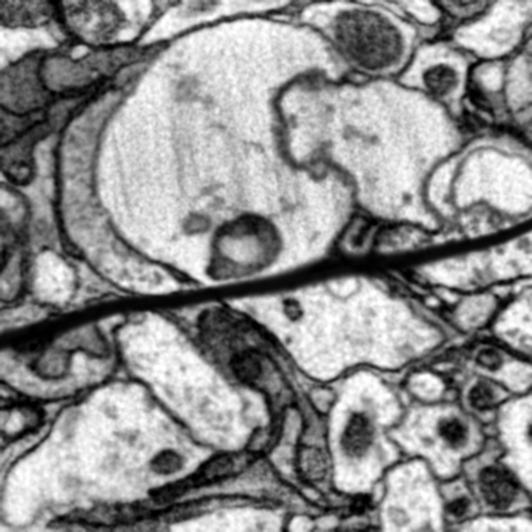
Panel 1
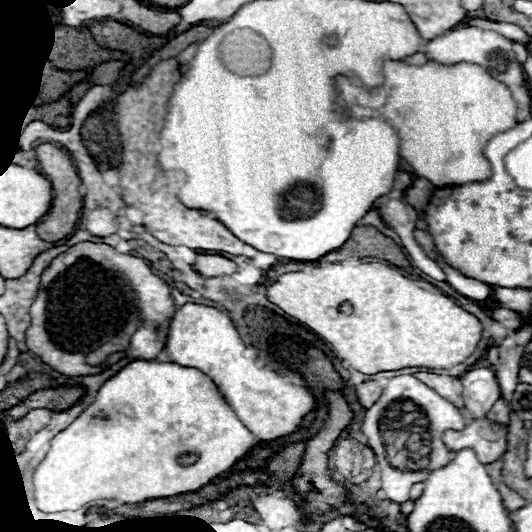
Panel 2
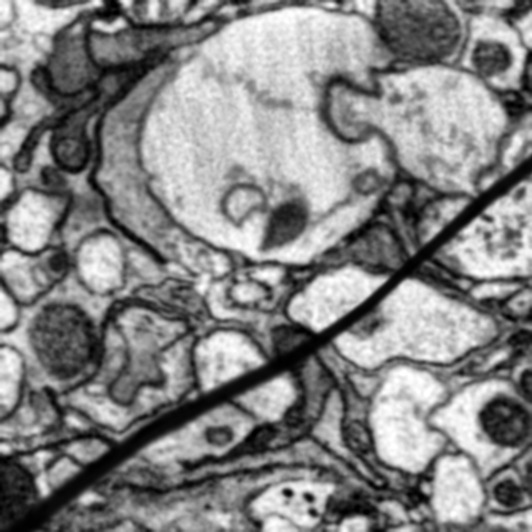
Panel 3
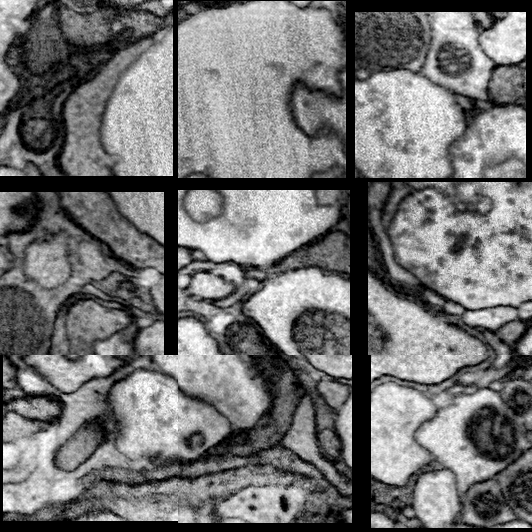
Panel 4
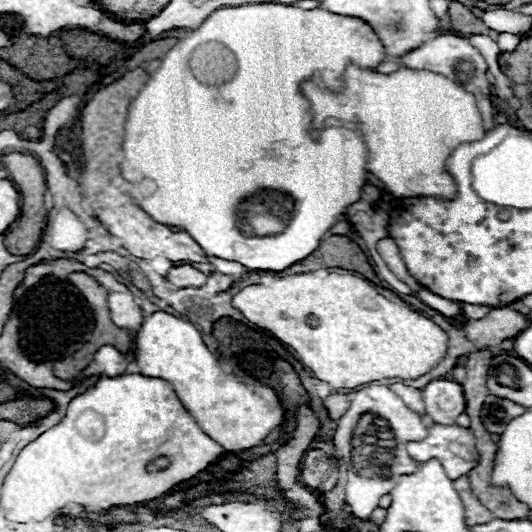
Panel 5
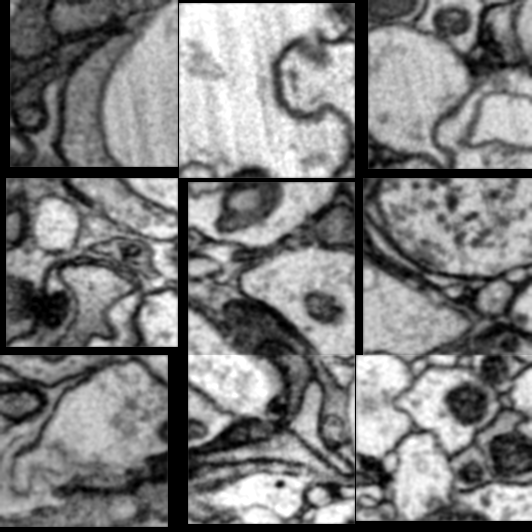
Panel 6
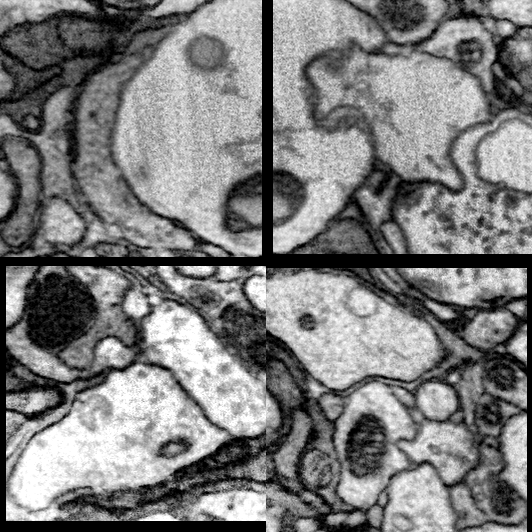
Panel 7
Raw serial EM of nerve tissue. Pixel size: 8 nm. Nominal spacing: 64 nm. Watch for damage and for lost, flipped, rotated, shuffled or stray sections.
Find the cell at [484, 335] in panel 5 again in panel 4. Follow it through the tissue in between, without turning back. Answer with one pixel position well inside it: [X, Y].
[511, 333]

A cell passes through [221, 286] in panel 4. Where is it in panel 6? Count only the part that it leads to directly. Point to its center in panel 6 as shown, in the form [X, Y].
[195, 267]

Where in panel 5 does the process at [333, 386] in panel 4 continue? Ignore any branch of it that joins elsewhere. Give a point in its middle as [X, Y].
[337, 405]

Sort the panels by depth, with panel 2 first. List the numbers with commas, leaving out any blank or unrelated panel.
2, 5, 7, 1, 6, 3, 4

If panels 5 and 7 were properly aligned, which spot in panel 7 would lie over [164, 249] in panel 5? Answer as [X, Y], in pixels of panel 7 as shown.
[160, 239]

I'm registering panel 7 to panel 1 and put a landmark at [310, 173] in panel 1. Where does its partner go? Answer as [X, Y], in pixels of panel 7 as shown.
[333, 126]

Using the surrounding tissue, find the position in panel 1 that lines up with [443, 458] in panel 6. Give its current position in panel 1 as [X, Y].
[432, 490]

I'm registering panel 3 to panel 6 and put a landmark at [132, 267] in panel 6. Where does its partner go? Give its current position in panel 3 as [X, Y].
[182, 309]

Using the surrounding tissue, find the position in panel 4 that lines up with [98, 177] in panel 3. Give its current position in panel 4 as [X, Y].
[62, 159]

